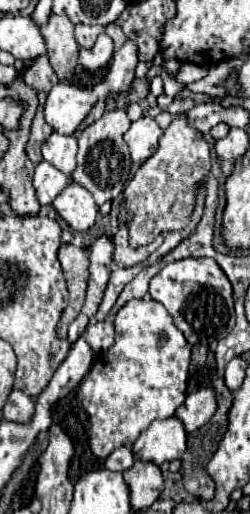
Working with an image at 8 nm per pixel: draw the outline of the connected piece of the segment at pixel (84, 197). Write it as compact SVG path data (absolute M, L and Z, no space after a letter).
M70 183L56 197L54 207L74 231L88 231L98 219L98 205L92 199L92 193L78 183Z

